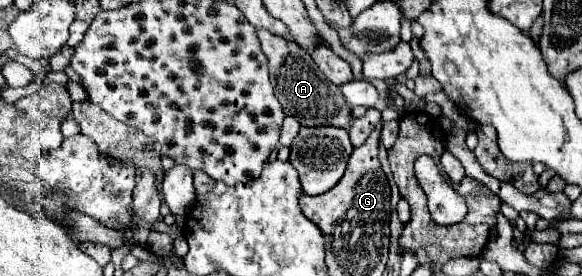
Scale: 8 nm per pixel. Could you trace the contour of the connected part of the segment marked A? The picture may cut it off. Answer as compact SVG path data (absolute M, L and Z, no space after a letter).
M257 30L261 50L269 60L269 78L275 88L275 96L283 106L287 116L295 116L301 126L339 126L347 128L351 124L351 108L337 86L333 86L325 74L317 68L311 54L291 40L285 40L269 30Z

